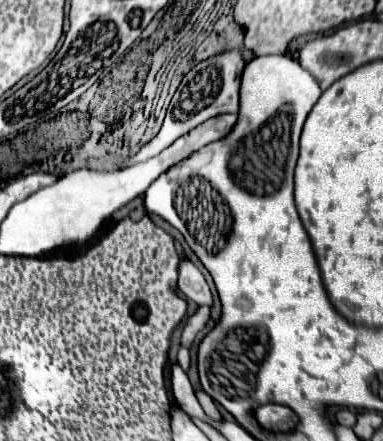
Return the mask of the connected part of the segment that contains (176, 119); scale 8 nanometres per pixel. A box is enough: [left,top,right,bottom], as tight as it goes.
[127,49,247,165]

